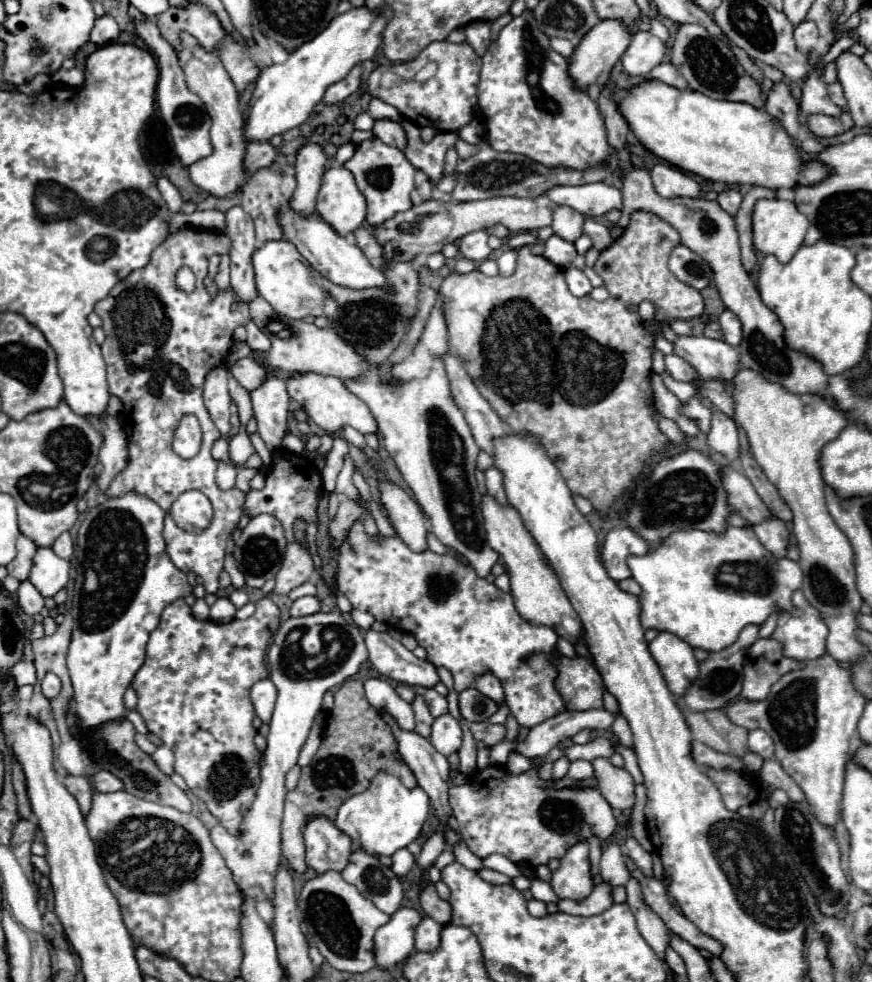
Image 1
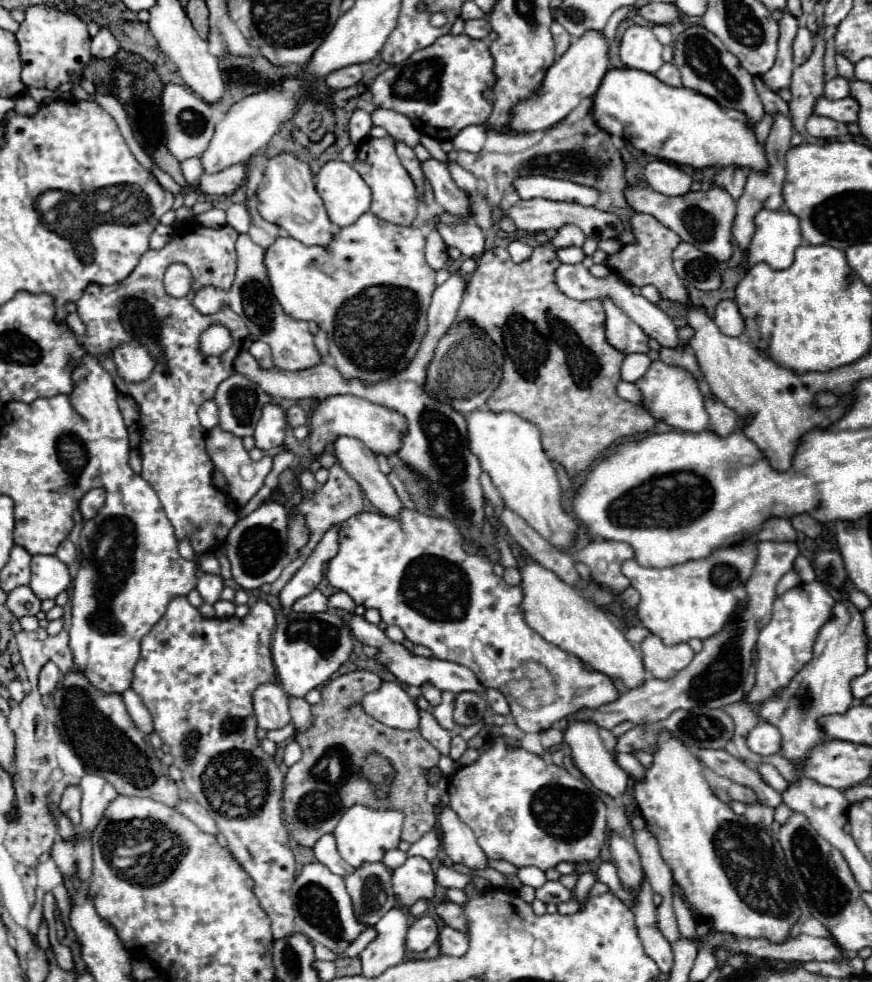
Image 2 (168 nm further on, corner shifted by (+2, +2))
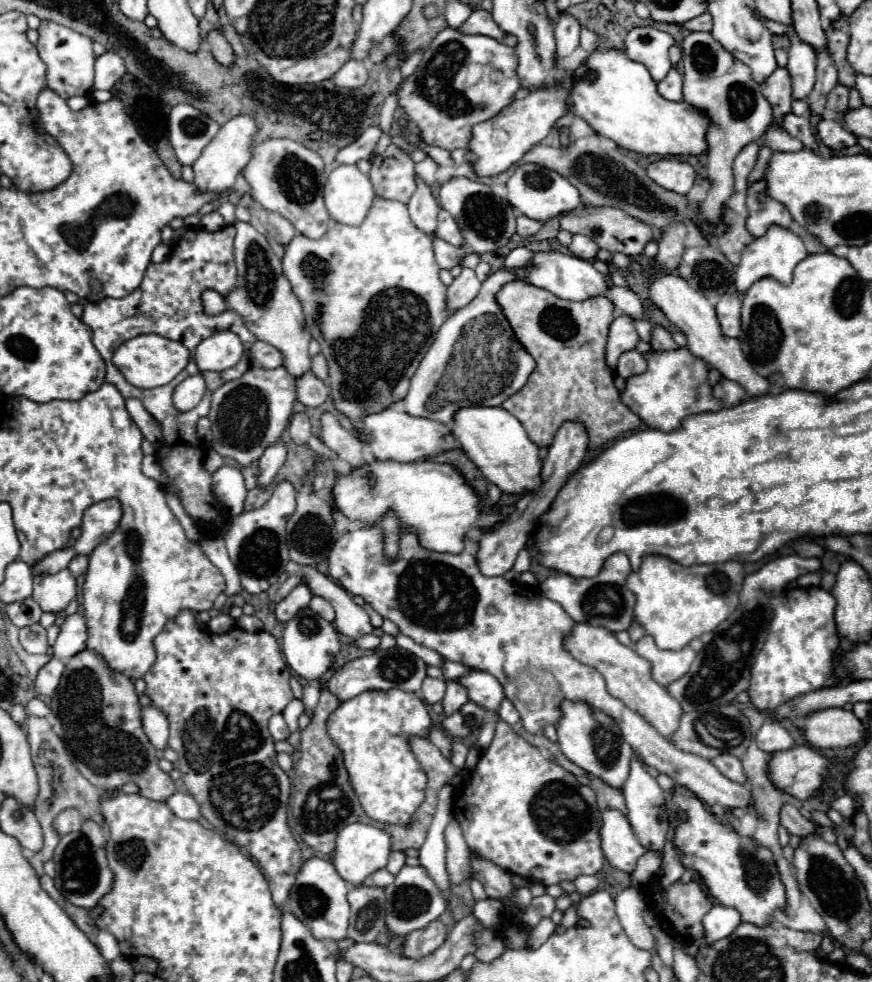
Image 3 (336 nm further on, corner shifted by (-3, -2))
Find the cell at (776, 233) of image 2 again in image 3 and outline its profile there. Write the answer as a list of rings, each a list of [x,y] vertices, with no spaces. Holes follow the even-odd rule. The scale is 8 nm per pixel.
[[[770,226],[766,230],[764,236],[756,238],[752,244],[748,244],[744,248],[742,260],[736,268],[736,276],[734,276],[734,286],[738,292],[746,292],[756,280],[760,280],[762,276],[772,276],[782,284],[790,284],[792,282],[792,272],[796,268],[796,264],[800,260],[804,260],[808,256],[808,250],[804,246],[804,240],[794,234],[790,228],[782,228],[782,226]]]

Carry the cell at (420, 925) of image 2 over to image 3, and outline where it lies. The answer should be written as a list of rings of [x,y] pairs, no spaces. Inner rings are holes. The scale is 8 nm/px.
[[[440,920],[430,922],[426,928],[414,930],[406,936],[404,940],[404,948],[402,952],[410,958],[420,958],[420,956],[428,956],[432,954],[438,946],[442,946],[442,942],[446,940],[448,930]]]

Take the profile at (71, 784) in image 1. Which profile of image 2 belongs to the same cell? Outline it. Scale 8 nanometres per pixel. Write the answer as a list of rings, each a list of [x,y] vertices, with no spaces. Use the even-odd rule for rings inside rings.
[[[69,786],[61,798],[59,810],[77,826],[79,824],[79,802],[81,802],[81,788]]]

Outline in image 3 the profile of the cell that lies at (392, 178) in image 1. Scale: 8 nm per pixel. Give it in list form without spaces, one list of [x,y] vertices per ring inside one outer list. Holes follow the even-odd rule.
[[[390,144],[384,154],[372,158],[370,180],[380,198],[408,202],[416,190],[414,182],[414,160],[398,148]]]

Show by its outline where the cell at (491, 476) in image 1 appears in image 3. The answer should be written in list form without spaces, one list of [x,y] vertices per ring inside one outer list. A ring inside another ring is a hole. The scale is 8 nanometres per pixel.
[[[616,552],[616,554],[608,556],[608,560],[604,562],[598,576],[594,576],[594,578],[572,578],[570,574],[556,572],[540,584],[540,592],[546,598],[558,602],[570,614],[570,618],[576,622],[590,622],[596,626],[604,626],[612,632],[622,632],[632,622],[632,616],[634,616],[632,612],[634,612],[634,602],[636,602],[636,596],[624,584],[628,574],[630,574],[628,556]]]

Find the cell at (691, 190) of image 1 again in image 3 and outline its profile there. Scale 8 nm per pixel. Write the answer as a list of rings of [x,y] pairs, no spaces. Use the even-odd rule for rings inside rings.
[[[662,158],[658,162],[652,162],[648,166],[648,176],[662,188],[672,190],[676,194],[688,194],[694,186],[696,172],[690,164],[674,160],[674,158]]]

